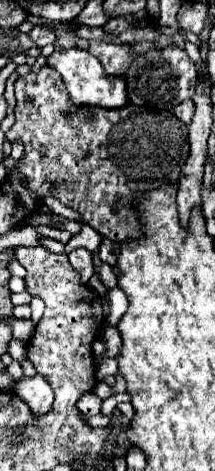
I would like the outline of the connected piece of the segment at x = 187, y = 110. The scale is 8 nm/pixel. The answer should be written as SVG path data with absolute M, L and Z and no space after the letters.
M191 99L179 103L179 105L173 109L173 113L175 113L183 123L191 123L191 119L193 119L193 111L195 111L195 105L193 105Z

